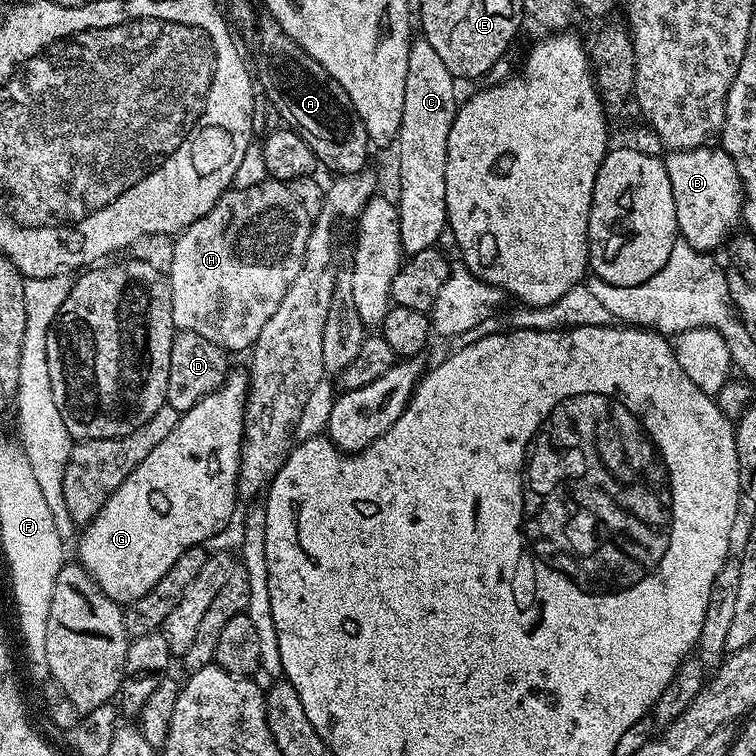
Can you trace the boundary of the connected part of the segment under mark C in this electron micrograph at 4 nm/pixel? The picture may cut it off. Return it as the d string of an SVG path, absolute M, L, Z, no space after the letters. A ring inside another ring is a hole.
M423 36L412 41L410 58L407 59L405 97L402 106L402 122L399 123L399 134L394 141L396 148L396 166L398 168L399 238L401 251L412 255L421 250L435 247L441 234L447 229L448 211L446 210L446 146L449 142L450 126L458 111L456 100L456 79L449 74L443 65L442 58L435 53Z

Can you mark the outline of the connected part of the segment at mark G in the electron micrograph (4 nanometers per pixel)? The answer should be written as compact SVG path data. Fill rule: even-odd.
M229 371L227 378L224 379L223 386L215 388L209 396L204 396L199 400L190 411L183 413L178 426L174 426L174 430L170 430L166 442L162 442L155 450L150 450L150 454L146 454L145 460L138 462L138 466L130 474L130 478L126 478L126 482L122 482L122 486L118 486L118 490L114 490L114 494L110 494L110 498L104 503L102 510L96 517L88 524L83 525L78 536L78 543L80 542L78 562L94 578L97 586L117 604L127 606L138 598L142 598L142 594L150 591L154 586L154 582L158 582L158 578L162 578L162 574L166 574L166 570L170 570L170 566L174 566L174 562L178 562L178 558L182 558L182 554L186 554L186 550L201 547L205 543L203 540L210 539L215 532L222 531L231 522L232 515L236 512L236 504L238 505L236 483L238 482L238 470L240 469L240 447L244 441L244 407L247 401L247 371Z

